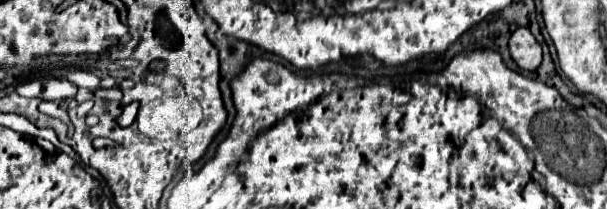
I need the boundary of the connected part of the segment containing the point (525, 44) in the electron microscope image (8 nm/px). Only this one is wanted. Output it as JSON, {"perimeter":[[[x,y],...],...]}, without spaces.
{"perimeter":[[[519,27],[509,39],[509,53],[523,71],[535,71],[541,65],[541,45],[535,41],[529,29]]]}

